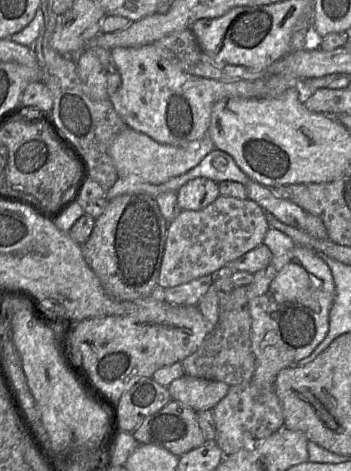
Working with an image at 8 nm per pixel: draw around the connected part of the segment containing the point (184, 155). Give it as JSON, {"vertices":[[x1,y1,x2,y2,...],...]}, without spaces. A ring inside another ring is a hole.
{"vertices":[[127,126,110,144,109,155,118,172,118,177,135,175,146,182,161,184,197,166,213,149,215,149,214,143,208,135,186,145,173,146,159,143]]}

